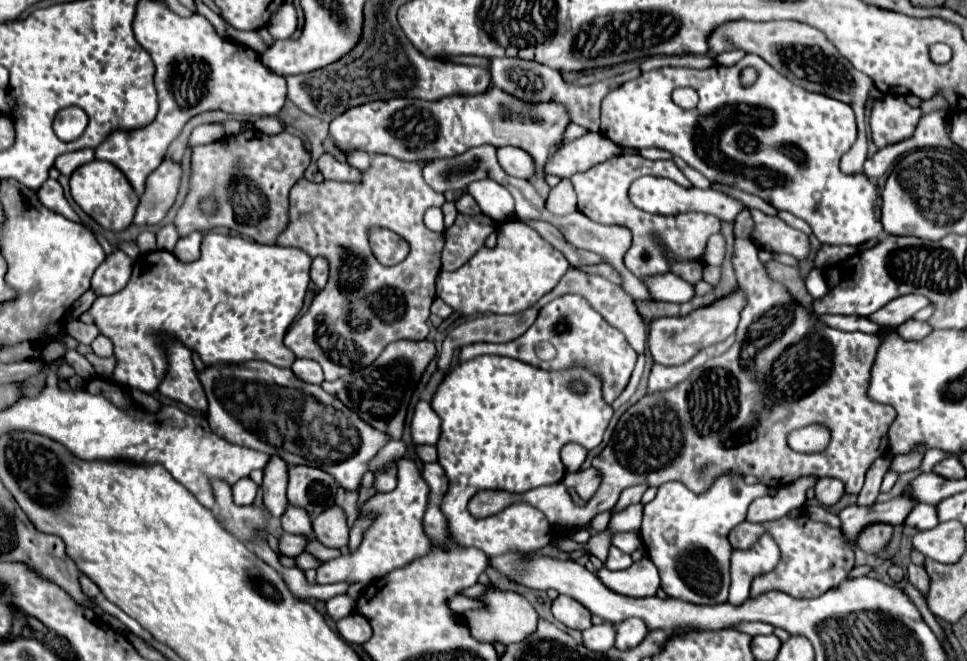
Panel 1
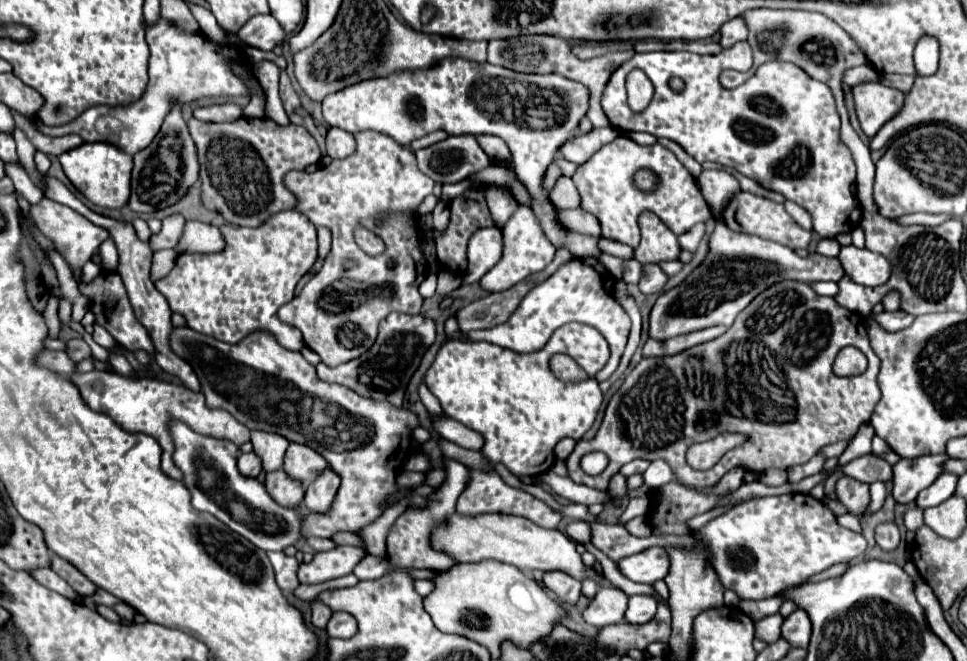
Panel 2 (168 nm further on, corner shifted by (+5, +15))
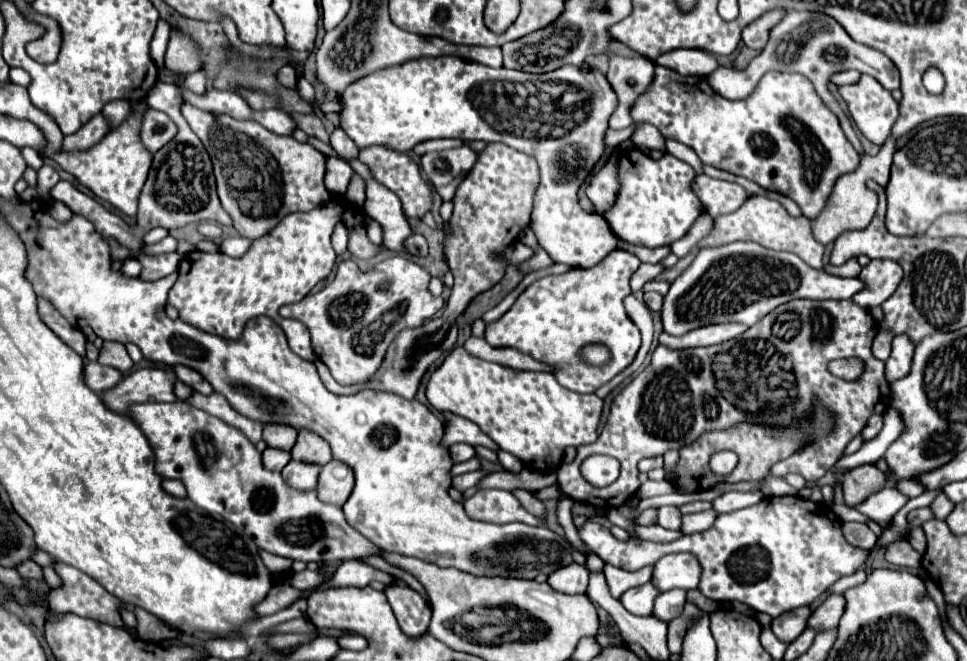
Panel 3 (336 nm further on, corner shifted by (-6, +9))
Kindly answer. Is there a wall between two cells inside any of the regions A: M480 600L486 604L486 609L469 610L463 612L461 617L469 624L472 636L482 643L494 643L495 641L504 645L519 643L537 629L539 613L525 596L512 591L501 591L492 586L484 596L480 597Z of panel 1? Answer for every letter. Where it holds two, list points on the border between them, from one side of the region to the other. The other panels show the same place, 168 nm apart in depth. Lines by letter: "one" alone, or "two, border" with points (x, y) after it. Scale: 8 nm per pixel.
A: one

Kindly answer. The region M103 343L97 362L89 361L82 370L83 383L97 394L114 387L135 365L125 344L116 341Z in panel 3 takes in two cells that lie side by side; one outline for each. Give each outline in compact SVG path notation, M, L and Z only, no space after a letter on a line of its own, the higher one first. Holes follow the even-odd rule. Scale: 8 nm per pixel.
M103 341L97 362L112 367L125 374L129 374L135 363L129 357L125 344L116 341Z
M89 361L82 370L83 383L97 394L114 387L116 383L122 380L122 377L122 372L112 367L101 365L99 362Z

